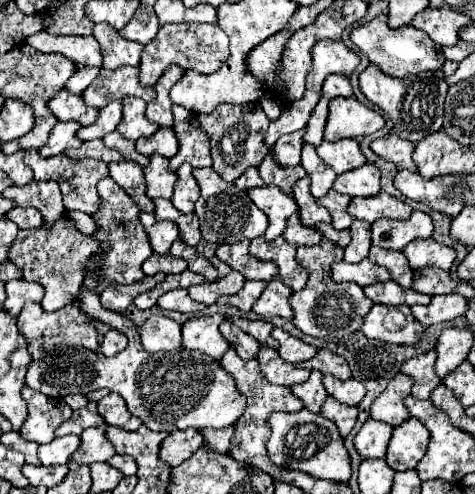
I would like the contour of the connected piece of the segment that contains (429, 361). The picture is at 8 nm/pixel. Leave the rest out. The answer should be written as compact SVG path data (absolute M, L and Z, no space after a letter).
M428 351L424 355L412 357L402 363L402 373L414 377L414 387L412 387L412 397L416 399L428 399L430 393L442 383L442 379L434 371L434 361L436 361L436 351Z

